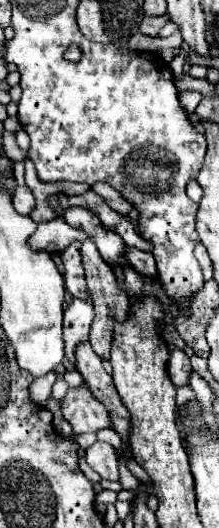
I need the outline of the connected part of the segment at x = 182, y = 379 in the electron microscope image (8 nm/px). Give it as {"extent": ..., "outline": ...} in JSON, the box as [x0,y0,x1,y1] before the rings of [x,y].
{"extent":[167,347,191,387],"outline":[[[169,347],[171,349],[171,359],[169,359],[169,367],[167,367],[167,373],[171,377],[171,381],[177,385],[177,387],[183,387],[189,383],[189,377],[191,377],[191,363],[189,363],[189,357],[185,355],[185,351],[177,349],[177,347]]]}

